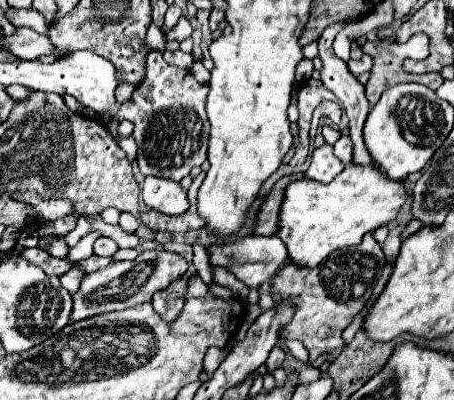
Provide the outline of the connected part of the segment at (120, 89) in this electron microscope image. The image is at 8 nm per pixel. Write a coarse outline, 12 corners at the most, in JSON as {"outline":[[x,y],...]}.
{"outline":[[120,83],[116,89],[118,105],[128,100],[137,86]]}

